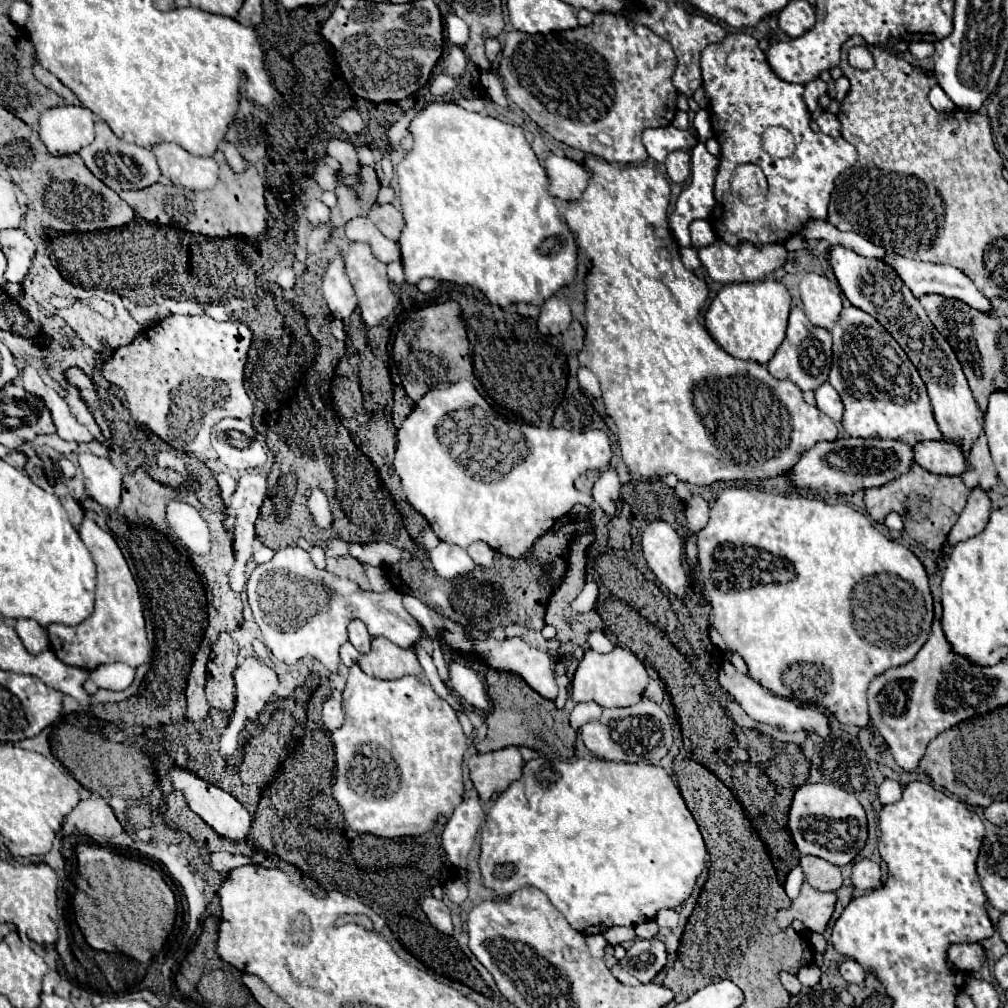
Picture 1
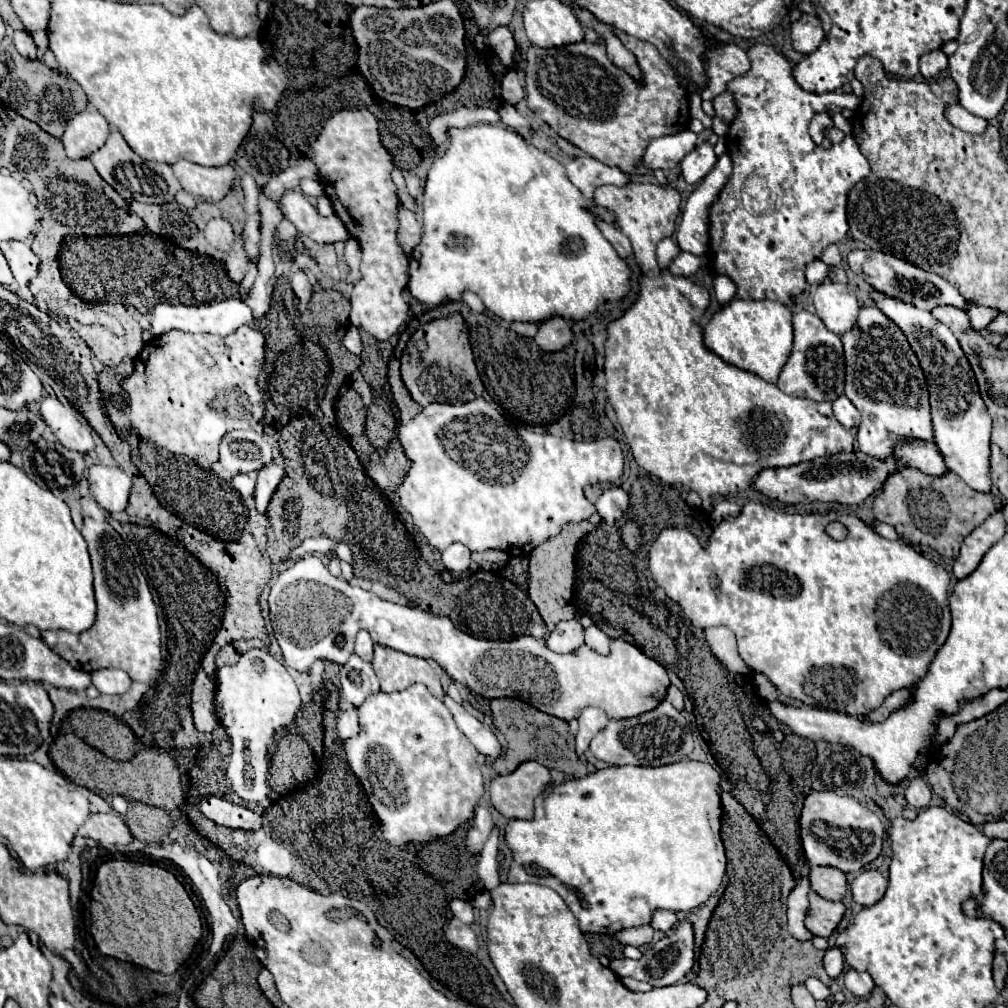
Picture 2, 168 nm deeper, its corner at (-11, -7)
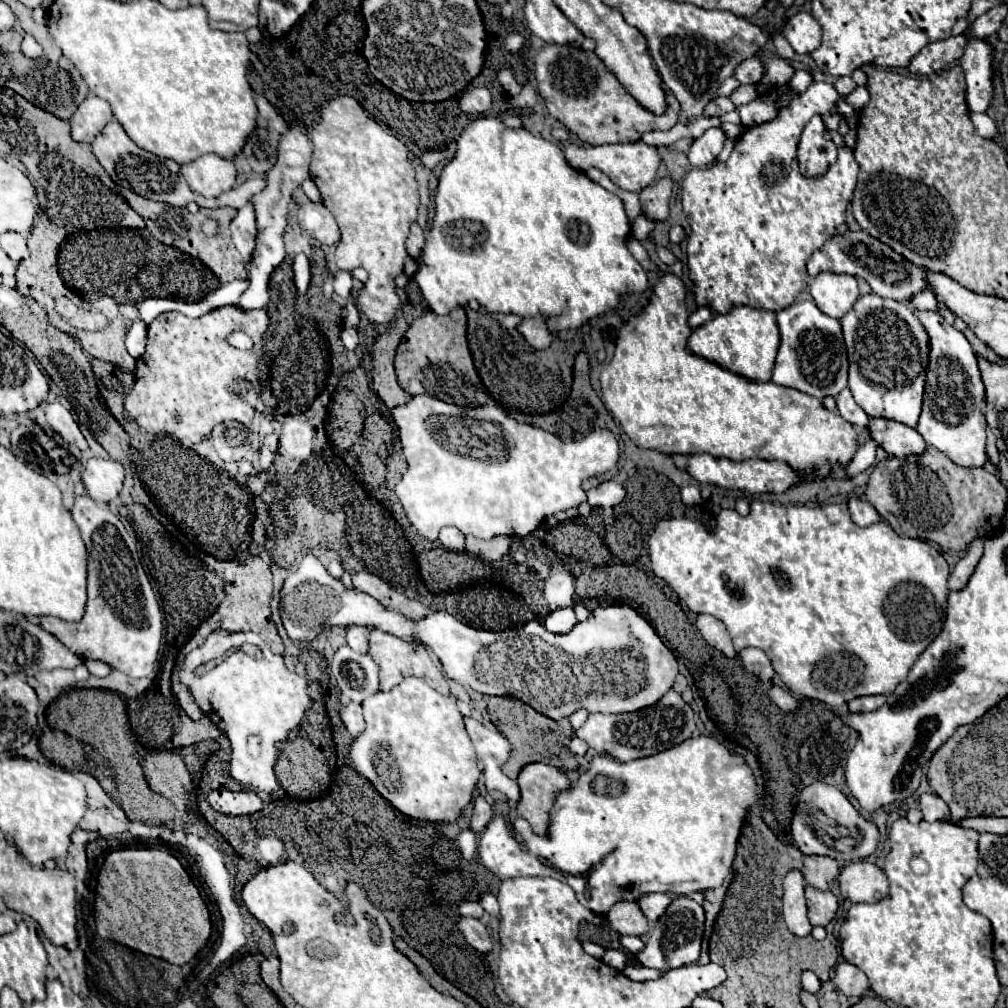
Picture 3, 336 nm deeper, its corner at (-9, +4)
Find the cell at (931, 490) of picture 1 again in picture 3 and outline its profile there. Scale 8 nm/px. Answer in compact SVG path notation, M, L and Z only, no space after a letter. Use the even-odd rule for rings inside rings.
M927 447L921 455L879 461L869 477L867 501L901 537L939 543L943 549L965 551L973 539L1003 533L1007 493L1001 481L983 467L955 465L941 451Z

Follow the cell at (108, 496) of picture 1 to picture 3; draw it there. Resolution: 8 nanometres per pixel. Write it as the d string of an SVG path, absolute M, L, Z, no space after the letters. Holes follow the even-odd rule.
M89 459L83 471L83 485L87 495L97 503L111 503L117 499L123 483L123 465L111 459Z

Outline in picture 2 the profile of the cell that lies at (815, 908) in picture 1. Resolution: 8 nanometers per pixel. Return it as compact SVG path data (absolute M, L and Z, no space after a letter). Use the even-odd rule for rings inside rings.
M811 892L809 910L807 910L807 916L805 916L805 928L813 936L829 938L831 932L841 922L843 912L845 912L843 902L831 902L831 900L825 900L819 894Z

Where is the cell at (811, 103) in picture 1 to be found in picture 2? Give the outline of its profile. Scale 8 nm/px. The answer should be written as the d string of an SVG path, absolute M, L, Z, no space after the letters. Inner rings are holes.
M819 112L819 114L813 116L813 120L809 124L809 134L811 134L811 138L813 138L815 144L821 144L821 140L825 138L825 130L829 128L829 124L833 124L829 112Z

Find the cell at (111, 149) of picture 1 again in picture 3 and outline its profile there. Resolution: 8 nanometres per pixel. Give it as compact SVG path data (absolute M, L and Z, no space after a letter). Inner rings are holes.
M111 121L109 125L105 125L105 129L95 137L95 141L91 145L93 145L95 157L99 159L103 169L109 173L109 177L117 185L121 185L125 189L133 189L137 195L141 195L145 199L171 203L173 207L185 207L189 201L195 201L201 207L221 207L221 199L217 203L209 201L209 199L203 199L201 195L193 193L187 187L187 183L185 183L185 179L183 179L183 175L179 171L179 163L175 163L171 159L161 159L161 157L137 147L127 137L121 123L117 123L117 121Z

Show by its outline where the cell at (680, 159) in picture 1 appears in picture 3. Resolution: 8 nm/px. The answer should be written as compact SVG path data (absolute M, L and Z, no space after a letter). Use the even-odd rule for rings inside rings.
M719 127L705 131L699 139L695 139L691 143L691 149L687 153L689 155L689 161L695 167L707 167L707 165L711 165L717 159L717 155L721 153L725 139L727 139L727 135Z

